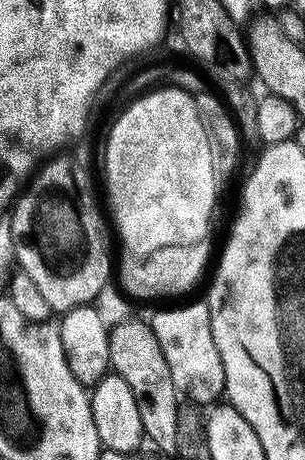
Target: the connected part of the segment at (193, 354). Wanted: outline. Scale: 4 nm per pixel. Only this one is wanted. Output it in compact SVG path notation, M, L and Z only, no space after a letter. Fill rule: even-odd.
M208 301L189 302L186 306L157 310L153 314L151 325L152 341L156 349L161 350L163 357L167 359L167 368L171 368L171 380L175 380L177 391L184 397L186 394L189 397L186 399L193 404L216 403L225 392L225 373L219 348L215 348L215 336L211 332Z

